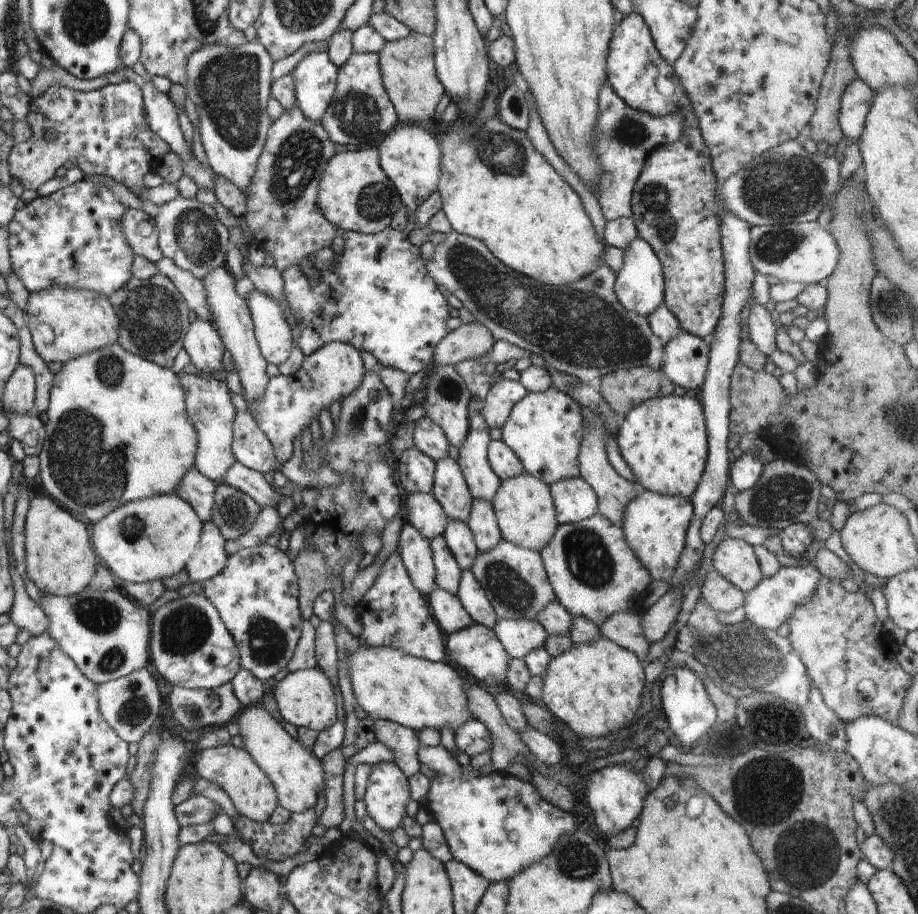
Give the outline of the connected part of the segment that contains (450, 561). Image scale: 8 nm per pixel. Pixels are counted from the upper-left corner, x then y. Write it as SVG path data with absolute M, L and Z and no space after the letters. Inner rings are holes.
M444 535L436 536L430 541L433 562L436 568L436 585L450 594L457 596L460 584L461 568L452 556L450 548L446 546Z

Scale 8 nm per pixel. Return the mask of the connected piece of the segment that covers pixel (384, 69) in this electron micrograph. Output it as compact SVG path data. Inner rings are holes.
M414 31L402 40L386 41L380 50L381 76L388 98L392 101L400 124L421 124L435 119L438 102L446 94L442 82L436 76L433 36Z

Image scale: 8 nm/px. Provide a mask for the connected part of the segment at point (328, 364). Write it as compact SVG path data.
M334 341L305 356L301 368L294 375L269 377L266 392L254 402L254 408L249 412L270 440L276 460L282 465L290 460L295 438L302 438L304 428L311 426L321 410L350 396L364 380L365 373L359 350L351 344Z

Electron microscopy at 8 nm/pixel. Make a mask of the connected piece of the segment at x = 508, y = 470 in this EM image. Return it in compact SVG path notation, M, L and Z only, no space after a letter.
M502 439L490 441L487 457L492 470L501 481L510 480L514 476L525 473L520 459Z

